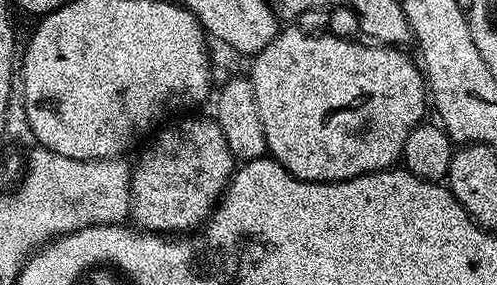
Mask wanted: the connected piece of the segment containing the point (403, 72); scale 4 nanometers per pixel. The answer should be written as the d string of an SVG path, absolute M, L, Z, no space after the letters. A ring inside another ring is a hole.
M297 23L290 25L293 26L282 28L274 41L255 54L253 70L247 73L255 87L255 103L259 103L259 119L273 160L304 181L346 181L396 166L405 152L407 135L422 124L425 105L427 109L422 66L401 47L348 41L333 33L308 33Z

